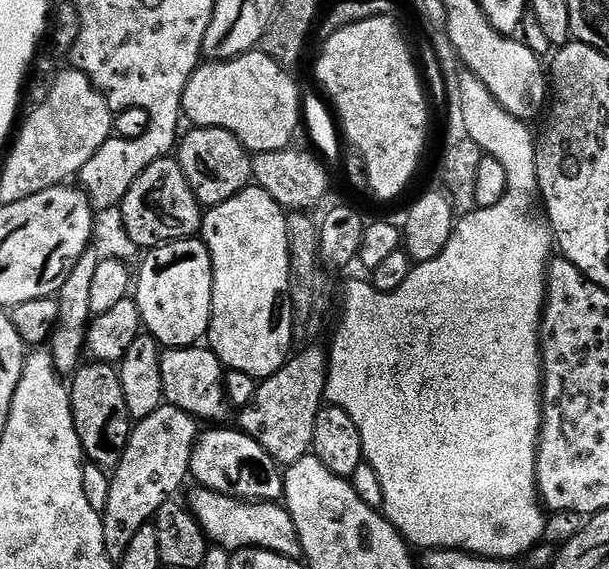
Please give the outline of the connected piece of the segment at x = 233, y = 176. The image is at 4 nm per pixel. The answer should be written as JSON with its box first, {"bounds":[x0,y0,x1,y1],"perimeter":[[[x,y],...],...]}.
{"bounds":[175,127,253,207],"perimeter":[[[193,127],[190,130],[189,134],[185,133],[180,138],[175,158],[182,167],[184,184],[197,197],[200,206],[212,207],[223,203],[250,184],[253,157],[235,134],[226,129]]]}

